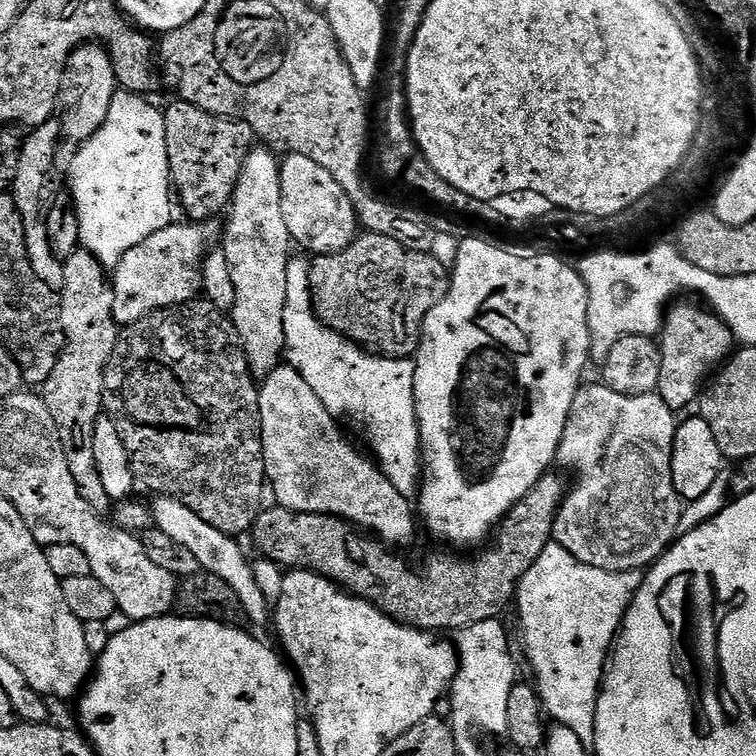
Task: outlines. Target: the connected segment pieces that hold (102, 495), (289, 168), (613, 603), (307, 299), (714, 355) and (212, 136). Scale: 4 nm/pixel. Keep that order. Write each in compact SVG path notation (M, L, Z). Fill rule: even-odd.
M82 246L76 249L70 258L64 260L64 285L58 289L60 297L60 321L64 331L64 347L54 366L54 374L42 386L44 405L50 410L50 418L54 418L54 426L58 426L58 438L62 438L62 450L66 454L66 462L70 465L70 475L78 486L78 494L90 502L95 512L108 514L114 508L114 502L102 483L98 474L98 465L94 463L94 426L104 412L104 371L112 357L116 345L118 325L114 318L114 294L106 270Z
M302 154L285 155L280 166L280 181L282 182L282 218L286 218L286 230L299 247L301 244L306 251L312 252L311 254L331 254L346 250L346 246L356 241L358 221L354 206L342 190L342 186L338 186L338 182L334 182L334 178L330 178L330 174L322 170L322 166L318 166L318 162L313 162L310 158L302 158Z
M553 542L546 546L546 550L542 550L542 554L538 554L538 562L534 562L530 570L526 570L516 591L514 612L520 615L520 636L524 639L524 652L528 655L529 666L532 667L531 679L540 694L541 705L555 723L574 730L574 734L582 738L582 746L589 750L595 749L596 746L596 703L600 697L600 685L604 683L608 657L613 644L616 643L620 626L624 623L624 616L634 602L644 577L645 573L638 568L611 572L586 566L578 562L578 558L570 554L570 550Z
M289 259L286 270L284 347L287 363L306 378L310 390L322 398L322 406L326 406L332 416L349 416L360 424L372 447L371 455L380 471L390 478L390 486L394 486L402 498L415 501L420 494L422 475L420 427L414 402L415 359L373 354L331 332L312 308L309 261L296 259Z
M673 303L667 309L658 333L662 354L662 378L658 394L662 402L666 402L666 406L670 406L670 410L677 414L683 413L683 408L688 408L691 404L693 407L697 403L706 381L734 351L734 337L724 320L711 310L691 308L688 304L680 303Z
M175 102L163 109L166 126L168 175L172 178L175 199L184 207L189 221L216 220L231 205L242 166L254 147L252 127L227 116L211 116L193 104Z

